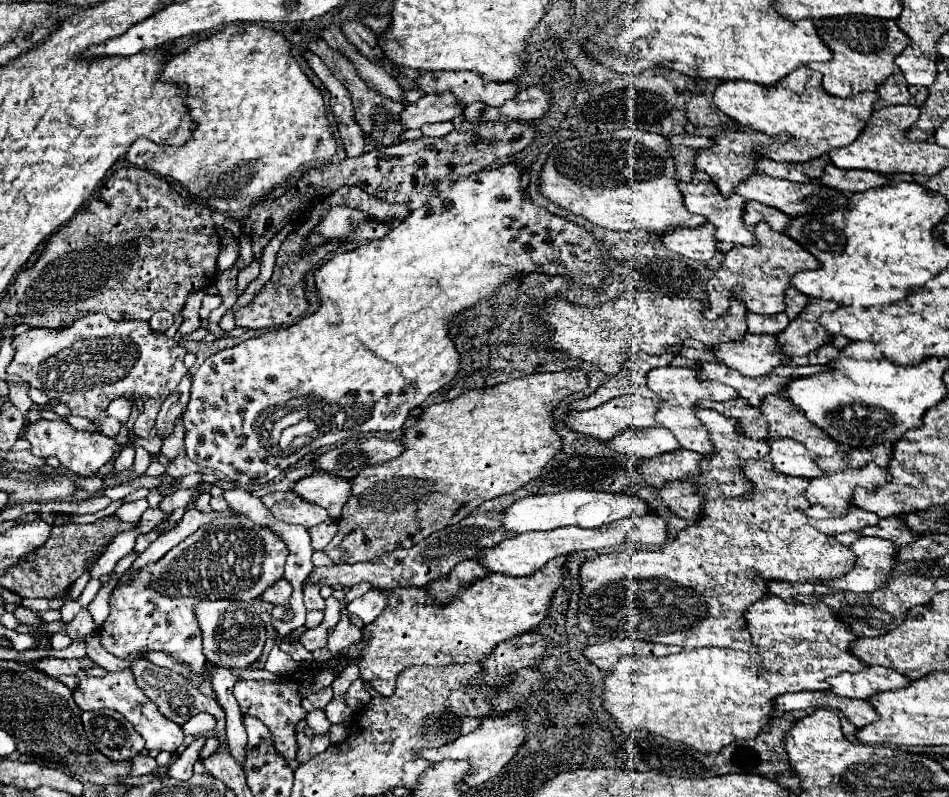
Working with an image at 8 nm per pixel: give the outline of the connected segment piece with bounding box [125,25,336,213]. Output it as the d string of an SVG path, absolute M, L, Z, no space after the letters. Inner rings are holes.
M227 25L215 35L201 39L183 53L171 57L161 73L161 81L189 85L187 105L197 125L187 143L179 147L155 145L147 139L139 139L127 151L125 161L181 183L195 201L211 211L235 213L243 211L243 207L257 205L267 193L285 185L301 165L327 163L336 153L336 141L327 121L321 91L293 59L285 35L275 29L263 25Z

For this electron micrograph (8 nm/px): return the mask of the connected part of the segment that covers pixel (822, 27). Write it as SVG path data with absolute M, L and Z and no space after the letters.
M829 17L815 19L821 39L831 47L833 59L829 63L811 63L807 67L823 75L823 89L835 97L851 97L853 93L875 91L879 81L885 81L889 75L899 73L895 57L903 53L909 45L907 33L897 27L895 19L877 19L877 17Z

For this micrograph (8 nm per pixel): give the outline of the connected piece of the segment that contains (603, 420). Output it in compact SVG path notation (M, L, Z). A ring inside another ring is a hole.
M623 395L623 397L615 397L615 399L607 401L605 405L589 409L589 411L571 411L569 417L565 419L565 423L569 429L575 429L579 433L593 435L599 439L611 439L629 427L633 427L633 429L661 427L661 425L655 425L655 409L659 409L659 403L653 399L645 399L639 395Z

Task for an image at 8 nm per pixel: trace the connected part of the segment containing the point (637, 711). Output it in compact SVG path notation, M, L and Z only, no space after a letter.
M771 595L747 607L745 619L751 629L753 643L759 647L759 653L751 655L733 649L707 647L681 651L667 657L627 655L605 677L603 707L611 713L611 717L625 733L649 729L655 735L667 737L671 741L681 741L701 753L719 753L723 745L731 745L741 739L755 739L759 735L759 729L767 725L767 721L771 721L771 715L775 711L775 697L789 691L829 691L829 677L835 677L843 671L859 673L863 669L869 669L865 661L851 653L851 645L859 637L823 603L799 605Z

